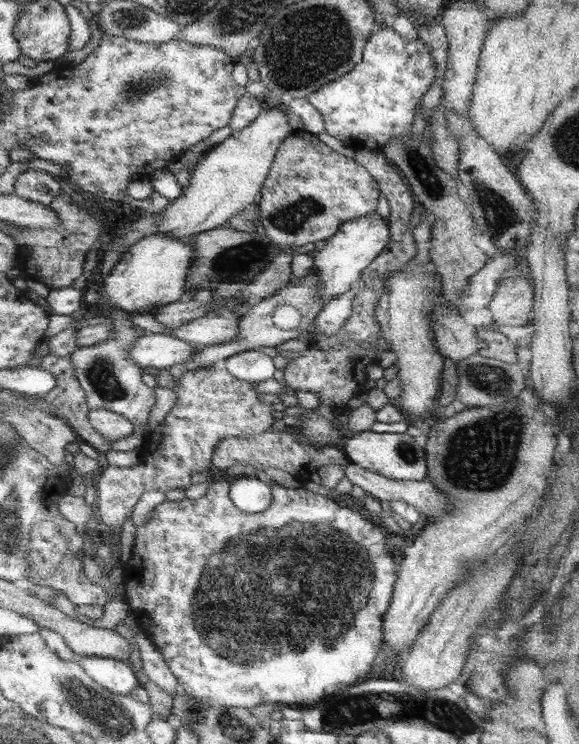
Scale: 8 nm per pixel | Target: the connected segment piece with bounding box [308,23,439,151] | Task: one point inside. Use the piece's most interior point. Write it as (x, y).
(375, 102)

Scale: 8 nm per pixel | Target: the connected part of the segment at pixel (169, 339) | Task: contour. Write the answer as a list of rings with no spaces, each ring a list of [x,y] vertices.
[[[153,333],[137,339],[137,344],[133,345],[132,356],[142,369],[169,369],[175,364],[187,364],[197,351],[199,346],[193,346],[168,334]]]

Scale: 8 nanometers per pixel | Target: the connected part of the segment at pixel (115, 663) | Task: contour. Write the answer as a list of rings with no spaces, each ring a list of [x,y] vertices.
[[[81,655],[77,661],[89,672],[91,678],[117,694],[131,695],[141,685],[129,661]]]

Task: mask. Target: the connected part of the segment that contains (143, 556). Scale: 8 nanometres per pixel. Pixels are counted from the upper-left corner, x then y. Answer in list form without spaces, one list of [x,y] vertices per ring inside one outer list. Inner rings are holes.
[[[219,478],[217,481],[213,480],[211,488],[209,488],[209,493],[203,498],[198,500],[187,500],[183,501],[163,501],[158,504],[155,509],[148,514],[147,521],[142,526],[136,527],[134,544],[132,545],[132,554],[127,560],[124,568],[120,570],[123,579],[124,579],[124,594],[126,602],[129,604],[131,611],[130,614],[138,620],[138,623],[141,625],[141,628],[153,638],[153,642],[157,644],[157,648],[161,650],[161,654],[165,656],[167,664],[171,666],[173,674],[177,676],[179,682],[182,684],[182,692],[190,696],[199,704],[199,706],[237,706],[241,708],[253,708],[259,704],[265,704],[265,702],[285,702],[285,704],[315,704],[323,698],[327,698],[331,694],[337,693],[339,690],[343,690],[345,686],[353,686],[353,684],[366,680],[367,674],[373,672],[375,664],[377,664],[377,658],[381,656],[383,648],[385,646],[385,631],[384,631],[384,616],[388,613],[389,606],[391,605],[393,596],[394,596],[394,587],[396,586],[397,579],[399,578],[398,572],[400,570],[400,565],[395,562],[395,558],[391,555],[391,552],[388,552],[385,548],[387,544],[387,538],[385,537],[385,532],[367,520],[365,516],[361,516],[357,510],[351,510],[351,508],[341,506],[341,503],[335,502],[335,497],[321,496],[317,493],[314,487],[300,487],[300,488],[285,488],[285,486],[279,486],[268,480],[268,483],[272,486],[273,494],[273,503],[271,507],[267,508],[264,512],[259,512],[258,514],[246,514],[242,512],[235,502],[231,499],[230,489],[232,482],[229,480],[224,480]],[[287,638],[295,638],[295,648],[293,644],[289,644]]]

